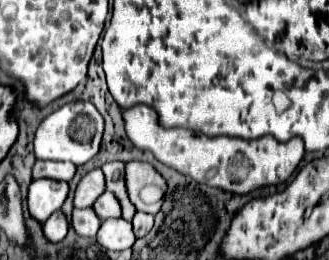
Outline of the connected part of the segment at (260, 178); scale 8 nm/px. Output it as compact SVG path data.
M143 104L123 110L123 120L127 136L139 150L151 152L159 162L191 176L193 180L199 180L201 184L211 184L213 188L223 188L225 192L235 194L249 194L265 186L279 186L287 182L305 156L301 138L293 138L281 144L273 136L241 140L229 136L209 138L205 134L195 134L185 128L167 130L157 124L157 112Z

